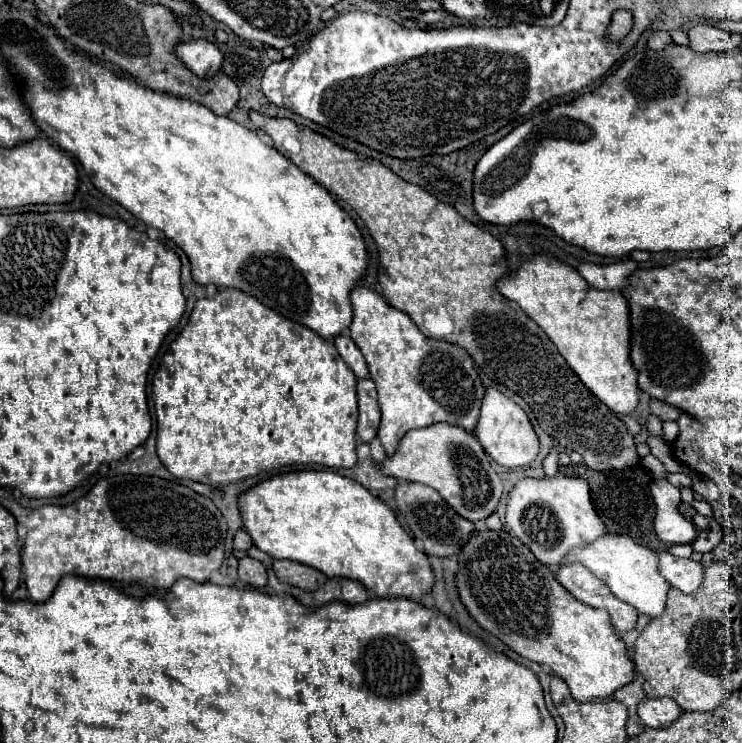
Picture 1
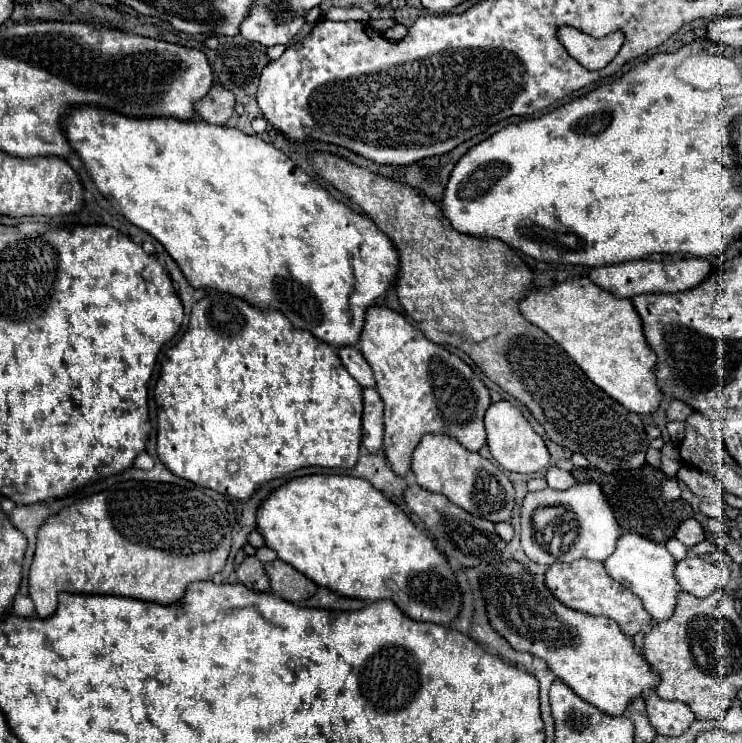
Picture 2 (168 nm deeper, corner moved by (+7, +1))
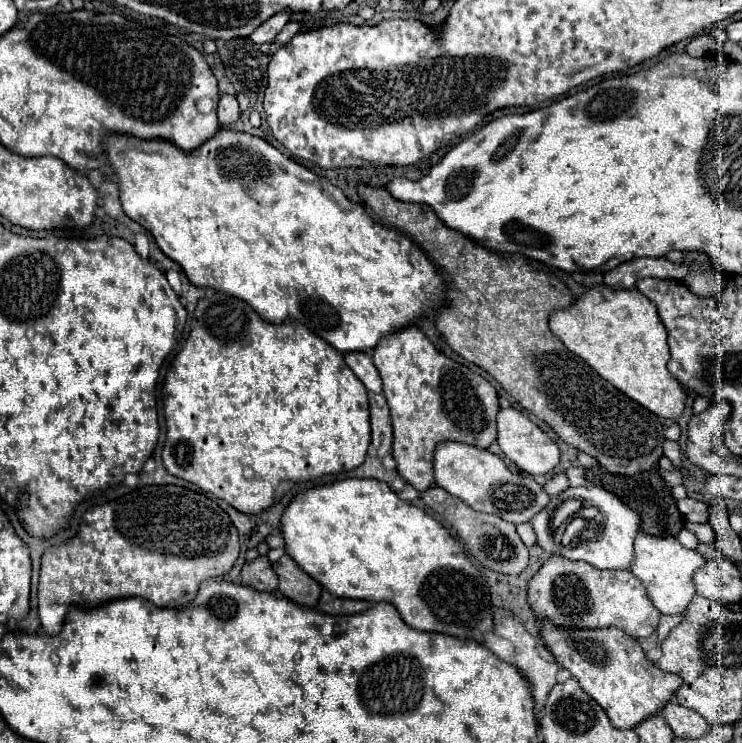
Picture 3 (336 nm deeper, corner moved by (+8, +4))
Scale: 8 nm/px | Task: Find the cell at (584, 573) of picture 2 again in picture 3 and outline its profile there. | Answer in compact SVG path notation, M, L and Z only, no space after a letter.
M551 556L531 578L529 604L539 618L547 618L557 626L615 626L633 638L651 636L661 616L647 598L643 584L639 584L629 570L599 570L587 562L571 562L559 556Z

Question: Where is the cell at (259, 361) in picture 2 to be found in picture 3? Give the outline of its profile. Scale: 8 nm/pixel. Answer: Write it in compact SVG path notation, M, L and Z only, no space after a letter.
M215 292L215 294L205 296L197 302L189 338L171 362L171 368L165 374L165 384L163 384L161 394L163 394L163 410L165 410L165 420L167 420L167 440L163 446L163 464L165 464L167 472L199 486L205 492L215 494L217 498L229 502L239 512L247 512L247 514L259 514L261 510L269 508L271 504L275 504L281 498L281 494L285 494L297 482L311 480L311 478L323 476L323 474L337 474L337 472L357 468L359 464L363 464L367 446L371 440L367 390L361 386L359 378L355 378L355 374L351 374L349 366L343 362L343 354L337 352L327 342L323 342L323 338L319 338L317 334L307 330L303 324L265 322L247 302L227 296L223 292Z

